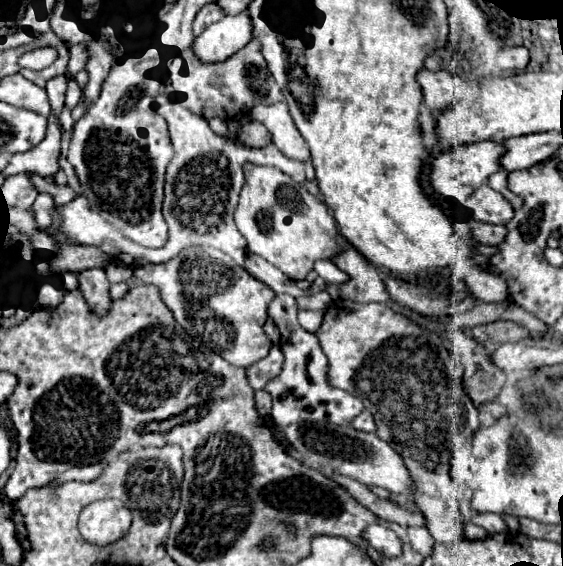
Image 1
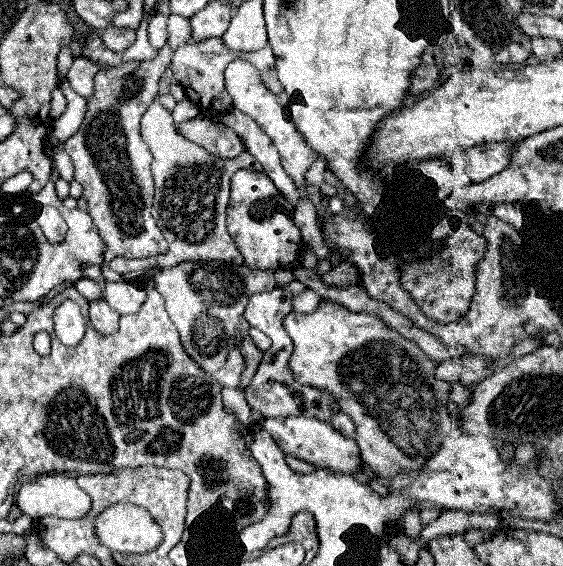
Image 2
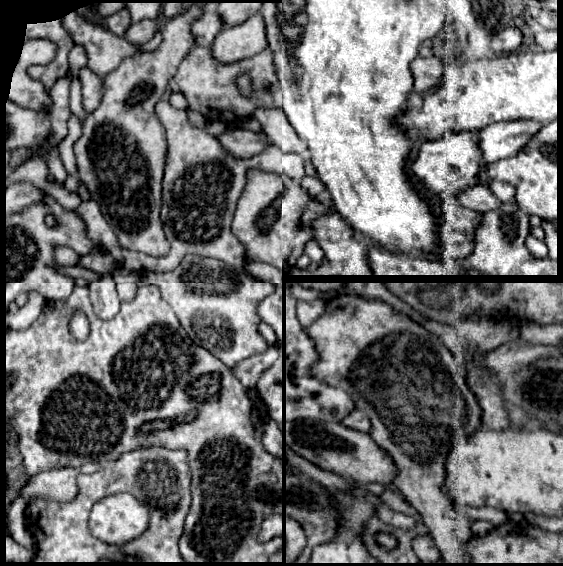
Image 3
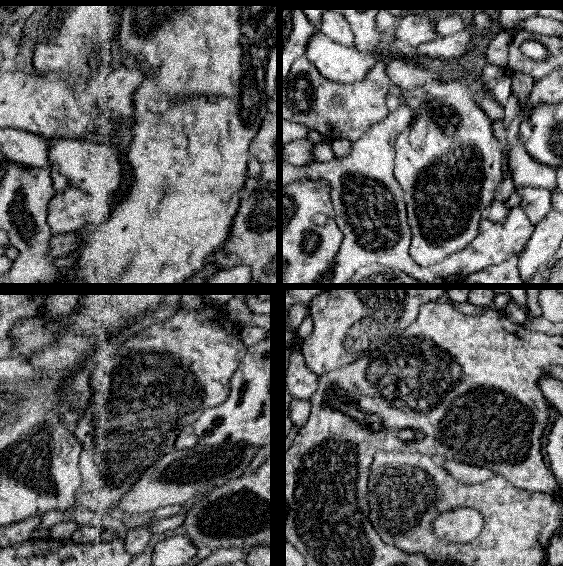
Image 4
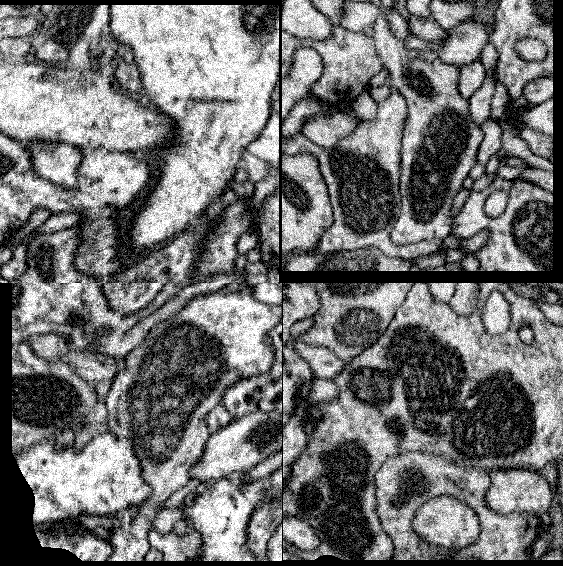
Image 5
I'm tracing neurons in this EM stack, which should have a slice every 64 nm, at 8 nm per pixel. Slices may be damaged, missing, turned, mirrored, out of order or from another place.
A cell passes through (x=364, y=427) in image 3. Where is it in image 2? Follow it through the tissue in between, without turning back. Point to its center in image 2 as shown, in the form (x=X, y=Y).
(x=344, y=425)

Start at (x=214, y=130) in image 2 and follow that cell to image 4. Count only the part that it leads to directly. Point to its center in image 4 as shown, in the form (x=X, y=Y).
(x=297, y=154)

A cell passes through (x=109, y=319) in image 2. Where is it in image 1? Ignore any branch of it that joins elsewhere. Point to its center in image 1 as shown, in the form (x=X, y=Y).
(x=92, y=284)

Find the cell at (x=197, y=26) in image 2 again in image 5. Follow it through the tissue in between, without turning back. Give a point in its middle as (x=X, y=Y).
(x=327, y=0)

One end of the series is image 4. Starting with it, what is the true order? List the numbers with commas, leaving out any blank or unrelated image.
4, 1, 3, 5, 2

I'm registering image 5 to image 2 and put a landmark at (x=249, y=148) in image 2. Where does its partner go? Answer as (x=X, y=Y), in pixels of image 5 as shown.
(x=304, y=134)

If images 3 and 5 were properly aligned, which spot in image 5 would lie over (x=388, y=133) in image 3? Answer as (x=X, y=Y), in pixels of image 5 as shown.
(x=163, y=135)

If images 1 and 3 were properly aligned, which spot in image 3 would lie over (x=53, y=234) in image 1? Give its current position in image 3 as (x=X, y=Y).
(x=61, y=234)

